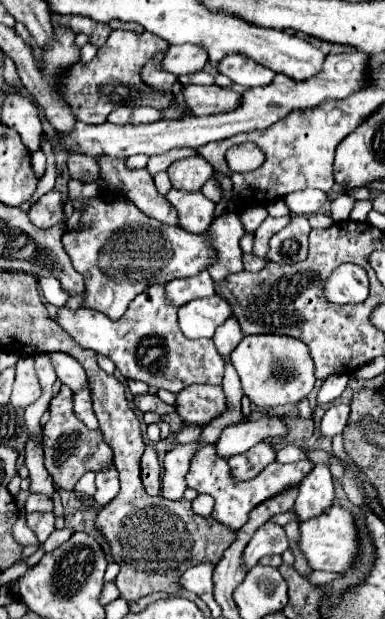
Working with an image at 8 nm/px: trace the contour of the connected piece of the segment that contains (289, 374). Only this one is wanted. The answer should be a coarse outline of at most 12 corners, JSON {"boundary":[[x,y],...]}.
{"boundary":[[245,336],[231,352],[259,408],[297,404],[315,386],[299,338]]}

